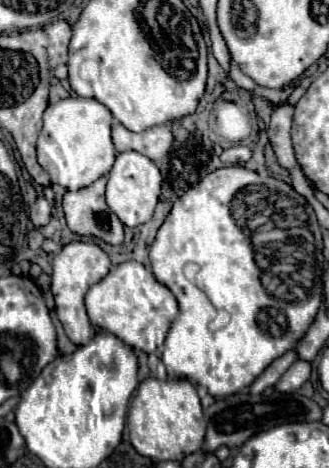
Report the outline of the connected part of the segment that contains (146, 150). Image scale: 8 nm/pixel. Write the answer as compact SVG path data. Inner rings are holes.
M116 122L112 124L112 140L118 152L136 150L140 154L146 154L152 162L160 162L172 146L172 130L170 124L164 124L144 132L130 132L128 128Z

